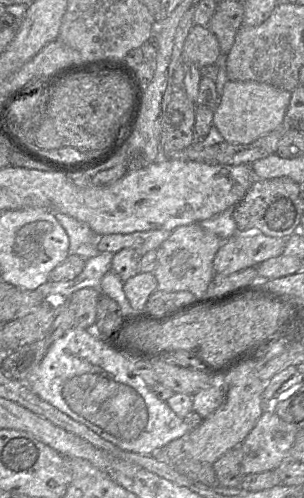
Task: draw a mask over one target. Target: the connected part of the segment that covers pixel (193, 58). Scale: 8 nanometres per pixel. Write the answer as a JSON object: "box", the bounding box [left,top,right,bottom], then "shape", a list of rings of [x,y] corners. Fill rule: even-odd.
{"box":[183,25,221,66],"shape":[[[193,25],[183,46],[183,59],[189,59],[195,66],[204,66],[217,62],[221,54],[217,37],[208,26]]]}

